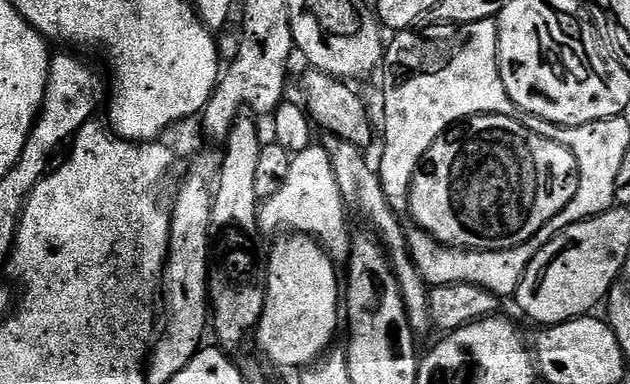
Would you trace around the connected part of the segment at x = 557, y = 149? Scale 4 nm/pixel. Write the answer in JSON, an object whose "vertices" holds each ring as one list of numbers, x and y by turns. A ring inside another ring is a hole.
{"vertices":[[471,115,469,119,459,122,455,127,445,131,438,137,438,141,434,141,434,145,430,145,430,149,425,153,424,159,414,173,414,181,410,185,408,211,410,216,412,215,413,221,416,222,413,224,419,230,433,235,440,243,447,243,450,247,466,247,469,251,501,251,530,241,530,237,534,237,534,233,538,233,538,229,542,229,542,225,546,225,546,221,550,221,555,215,562,213,562,209,566,209,566,205,570,205,570,201,574,201,574,193,578,193,579,184,578,161,570,149,566,149,562,144,550,141,538,133,530,133,530,129,526,129,516,119,505,115]]}

